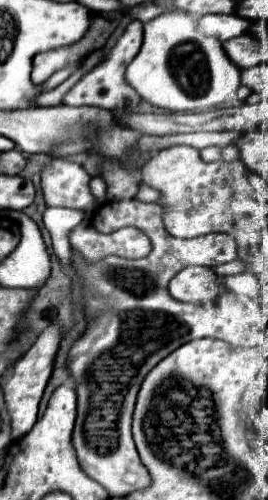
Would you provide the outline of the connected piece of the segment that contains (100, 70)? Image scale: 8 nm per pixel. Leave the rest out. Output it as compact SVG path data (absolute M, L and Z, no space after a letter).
M131 21L125 31L117 37L115 45L107 51L107 55L89 71L85 73L63 97L65 105L93 105L93 107L103 107L103 109L117 109L117 107L137 107L141 103L141 97L137 97L137 91L129 87L123 79L125 67L133 61L137 51L141 49L143 43L143 25L139 21Z

